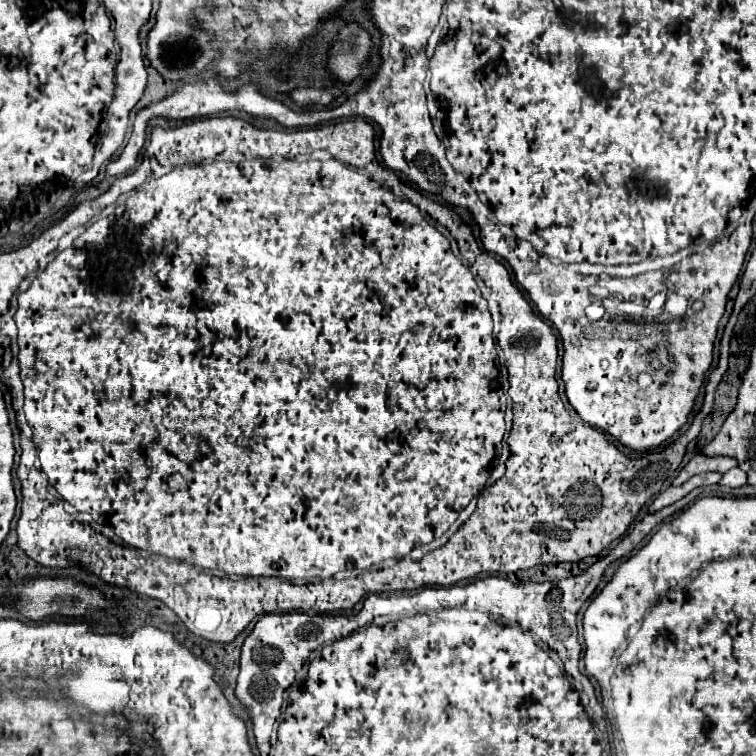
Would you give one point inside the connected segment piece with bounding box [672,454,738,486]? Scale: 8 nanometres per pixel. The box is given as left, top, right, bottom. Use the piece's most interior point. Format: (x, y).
(700, 463)

